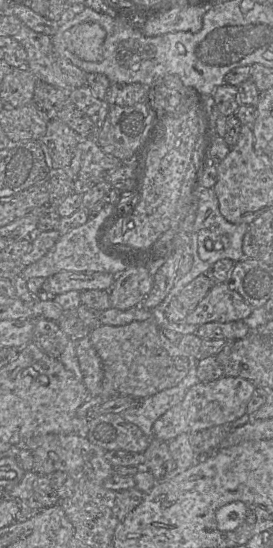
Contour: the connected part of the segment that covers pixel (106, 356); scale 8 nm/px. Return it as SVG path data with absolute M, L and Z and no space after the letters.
M153 319L123 326L99 325L90 330L89 337L102 362L106 397L147 398L177 385L198 362L172 343Z

